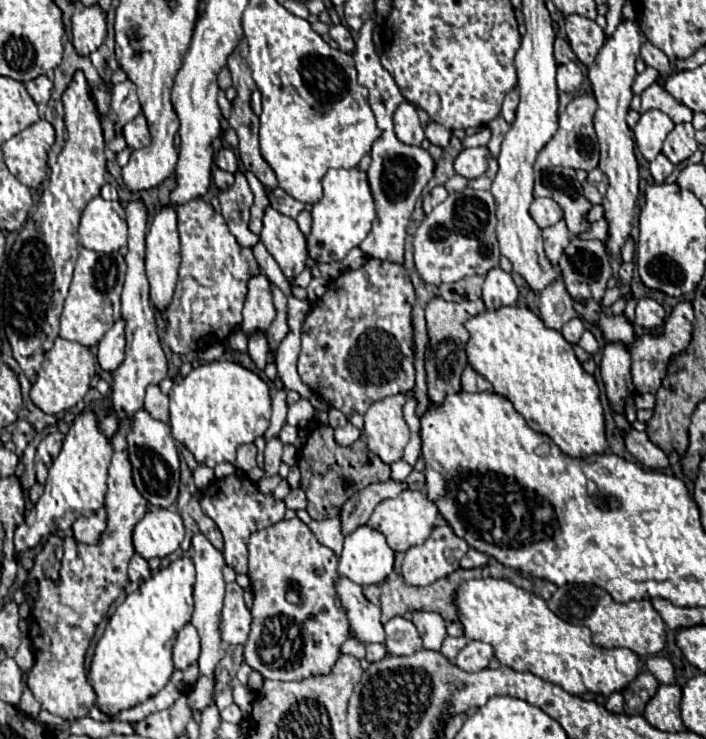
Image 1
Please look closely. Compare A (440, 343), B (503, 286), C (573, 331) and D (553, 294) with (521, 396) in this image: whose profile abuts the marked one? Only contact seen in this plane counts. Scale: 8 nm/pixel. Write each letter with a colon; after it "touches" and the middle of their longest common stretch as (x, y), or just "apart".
A: touches (468, 333)
B: touches (501, 306)
C: touches (565, 338)
D: touches (546, 325)

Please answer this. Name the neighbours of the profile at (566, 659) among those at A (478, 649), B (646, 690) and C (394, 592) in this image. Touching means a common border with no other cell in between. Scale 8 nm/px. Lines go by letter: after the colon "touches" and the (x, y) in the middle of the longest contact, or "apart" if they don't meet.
A: touches (485, 643)
B: touches (631, 681)
C: touches (457, 590)

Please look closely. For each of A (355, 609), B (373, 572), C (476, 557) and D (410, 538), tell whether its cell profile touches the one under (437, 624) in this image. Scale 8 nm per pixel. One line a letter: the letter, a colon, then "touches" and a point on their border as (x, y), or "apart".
A: apart
B: apart
C: apart
D: apart

